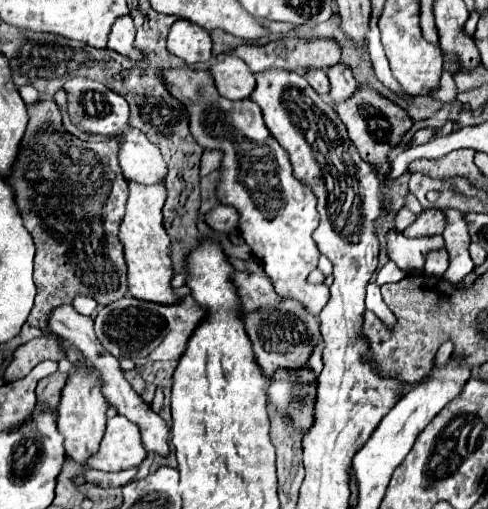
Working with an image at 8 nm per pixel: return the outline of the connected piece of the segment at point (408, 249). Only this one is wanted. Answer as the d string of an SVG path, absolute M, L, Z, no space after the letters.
M390 229L386 233L386 255L404 273L422 271L424 269L424 257L428 253L432 253L432 249L442 249L442 247L444 247L442 235L412 239L412 237L404 237L404 233L398 229Z

